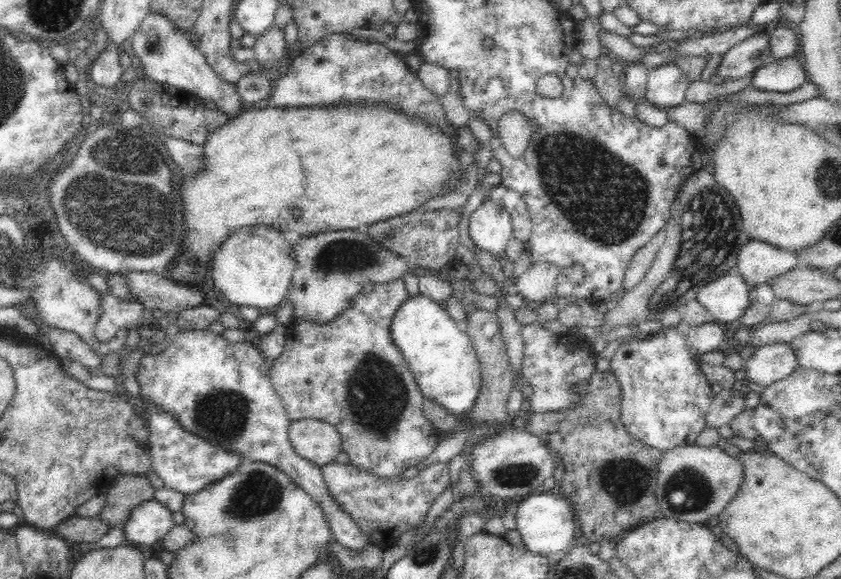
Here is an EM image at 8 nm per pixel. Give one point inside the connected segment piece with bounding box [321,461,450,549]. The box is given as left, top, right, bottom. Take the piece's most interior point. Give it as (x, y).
(384, 509)

